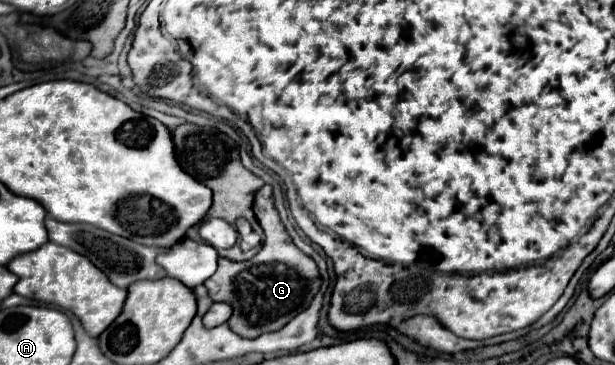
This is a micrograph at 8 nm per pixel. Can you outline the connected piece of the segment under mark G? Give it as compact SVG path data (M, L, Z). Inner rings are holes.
M264 185L256 193L254 211L266 237L262 249L250 261L242 263L218 259L218 271L204 283L212 301L226 301L232 305L234 313L228 319L228 325L234 333L246 339L254 339L262 333L282 329L312 303L314 295L320 289L318 265L312 257L302 253L292 243L274 207L274 195L270 185Z

